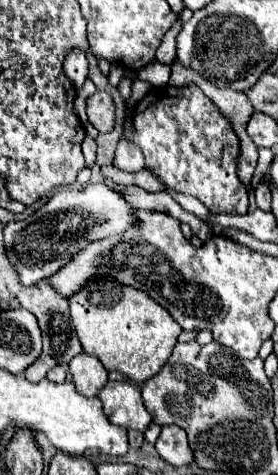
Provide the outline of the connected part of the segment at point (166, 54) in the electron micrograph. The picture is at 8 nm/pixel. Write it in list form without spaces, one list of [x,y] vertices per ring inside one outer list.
[[[176,19],[174,25],[172,25],[172,27],[164,33],[164,37],[162,37],[162,43],[160,43],[158,51],[156,51],[156,61],[162,61],[162,63],[166,63],[166,65],[172,63],[174,53],[176,53],[176,35],[180,33],[180,29],[182,29],[182,21]]]

